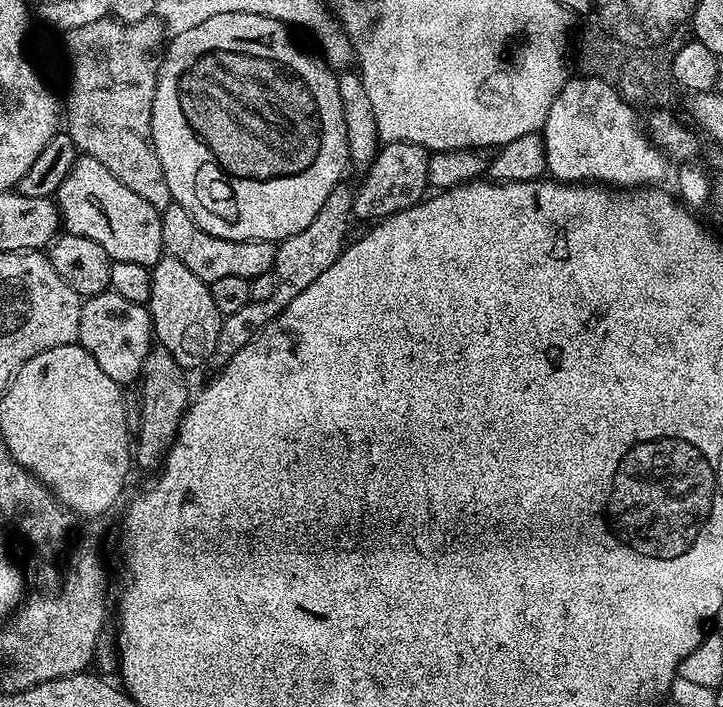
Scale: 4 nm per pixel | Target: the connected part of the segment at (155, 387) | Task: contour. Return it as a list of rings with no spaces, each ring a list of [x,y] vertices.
[[[153,346],[149,349],[140,371],[138,387],[141,390],[141,428],[138,441],[134,444],[134,464],[140,468],[159,469],[164,463],[165,456],[176,440],[176,431],[188,410],[190,392],[188,396],[188,380],[186,369],[178,362],[174,362],[174,354],[170,350]]]

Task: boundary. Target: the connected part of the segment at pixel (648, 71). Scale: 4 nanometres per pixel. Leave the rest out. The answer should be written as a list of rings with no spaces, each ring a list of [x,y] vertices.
[[[595,6],[585,15],[584,19],[586,20],[580,30],[578,40],[576,42],[575,39],[574,42],[574,48],[576,44],[576,55],[574,56],[575,67],[578,69],[578,67],[581,64],[584,64],[584,66],[579,70],[579,73],[581,75],[590,75],[590,76],[598,77],[599,80],[606,81],[607,84],[611,85],[612,88],[616,89],[616,91],[619,93],[621,97],[623,97],[625,101],[627,101],[629,104],[633,106],[641,106],[640,104],[654,104],[660,101],[666,94],[666,88],[668,84],[670,85],[671,69],[672,69],[674,54],[678,52],[678,50],[682,47],[682,45],[687,43],[688,35],[690,32],[692,15],[684,16],[683,20],[679,20],[679,23],[676,23],[672,26],[672,28],[669,28],[668,32],[666,32],[664,36],[660,36],[659,40],[654,40],[652,41],[652,43],[644,43],[644,44],[633,44],[633,42],[624,40],[623,37],[616,35],[616,32],[612,32],[612,28],[608,28],[607,21],[604,20],[603,12],[601,12],[601,9]]]

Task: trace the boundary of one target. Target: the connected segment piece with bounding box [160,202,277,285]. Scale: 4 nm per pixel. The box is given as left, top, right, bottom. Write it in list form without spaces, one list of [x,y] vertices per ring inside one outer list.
[[[175,202],[163,209],[162,242],[167,255],[178,258],[182,266],[198,274],[205,284],[210,285],[218,278],[246,278],[253,280],[258,274],[273,271],[276,266],[277,245],[271,240],[227,240],[211,236],[192,221],[192,216],[180,204]]]

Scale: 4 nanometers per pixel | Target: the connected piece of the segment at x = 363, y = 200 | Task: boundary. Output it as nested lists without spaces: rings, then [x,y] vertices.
[[[394,142],[384,144],[366,170],[360,189],[355,189],[352,198],[351,215],[367,222],[379,222],[387,216],[398,214],[410,206],[420,203],[429,191],[427,148],[410,142]]]

